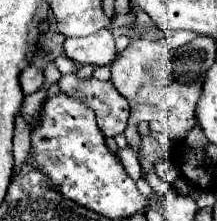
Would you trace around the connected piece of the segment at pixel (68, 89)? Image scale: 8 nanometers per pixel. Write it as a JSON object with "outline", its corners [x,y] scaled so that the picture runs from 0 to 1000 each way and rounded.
{"outline":[[[350,330],[286,339],[267,367],[276,421],[387,457],[433,493],[442,557],[488,620],[535,620],[581,584],[590,457],[516,394],[507,367],[452,367],[433,348],[369,357]]]}

